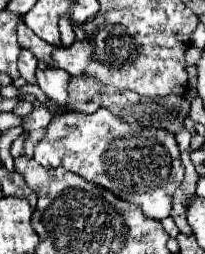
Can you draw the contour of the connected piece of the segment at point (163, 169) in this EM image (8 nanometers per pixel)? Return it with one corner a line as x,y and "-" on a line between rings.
98,109
92,115
78,111
56,115
36,143
34,161
46,169
64,167
78,173
86,181
112,191
118,199
138,205
150,219
164,219
170,215
172,195
184,179
180,149
172,133
128,125
108,109

